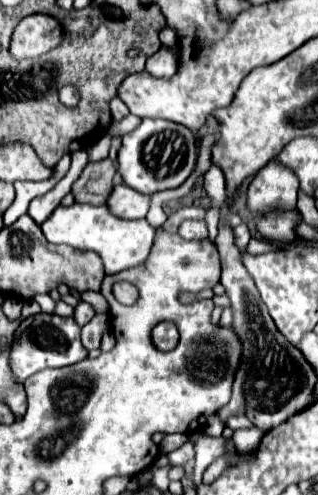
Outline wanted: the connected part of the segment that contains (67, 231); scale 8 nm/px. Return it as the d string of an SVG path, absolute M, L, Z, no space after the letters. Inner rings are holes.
M73 204L73 206L57 206L53 214L41 224L45 238L51 244L67 244L77 250L91 250L103 258L105 272L117 274L121 270L139 266L147 260L155 230L149 226L145 218L141 220L123 220L109 214L105 206L91 204Z

